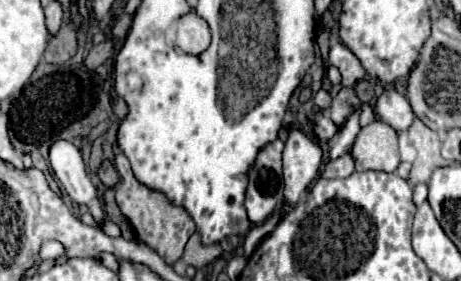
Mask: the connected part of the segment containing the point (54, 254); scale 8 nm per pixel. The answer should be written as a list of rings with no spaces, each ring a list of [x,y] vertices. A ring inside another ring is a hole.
[[[51,240],[51,242],[45,242],[45,244],[41,246],[41,252],[39,252],[39,258],[41,258],[41,260],[61,258],[61,256],[65,256],[65,246],[61,246],[61,242]]]

